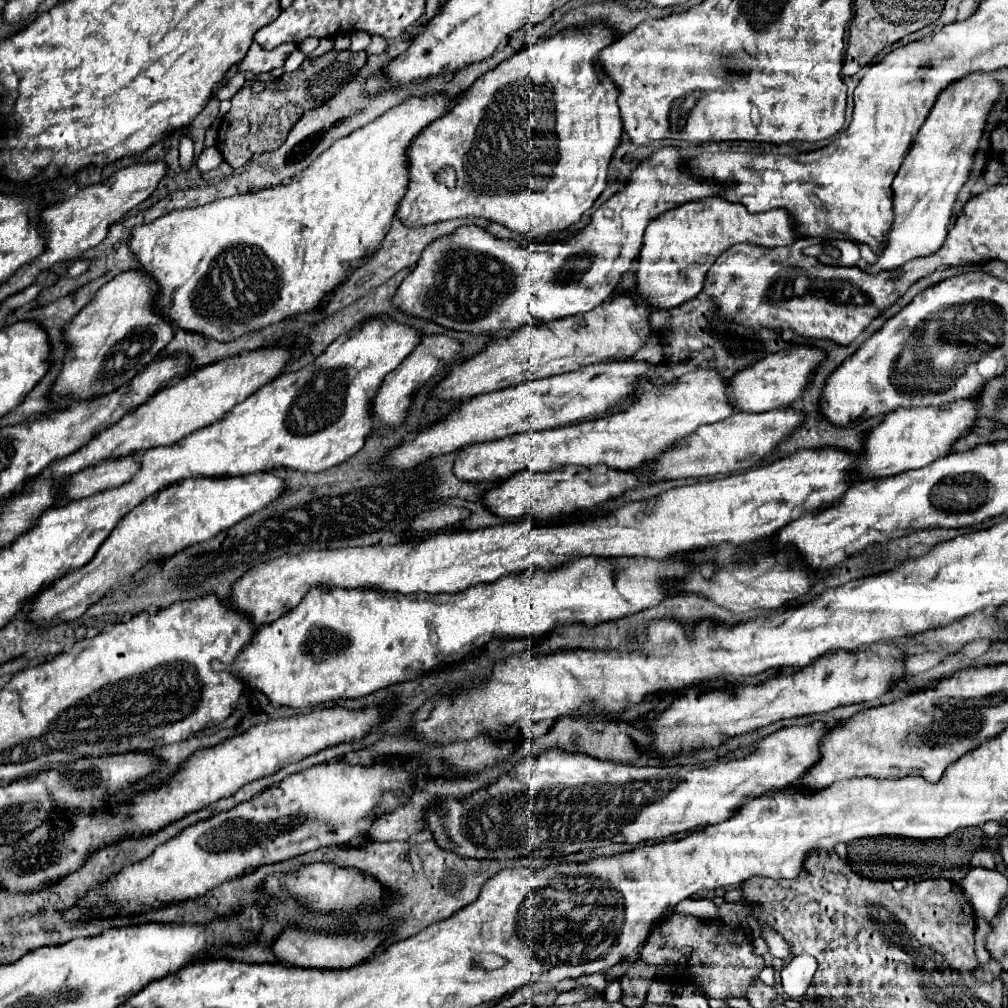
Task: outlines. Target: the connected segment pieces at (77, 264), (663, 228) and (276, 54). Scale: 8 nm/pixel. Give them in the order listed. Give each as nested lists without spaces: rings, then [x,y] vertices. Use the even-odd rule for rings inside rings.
[[[75,260],[73,264],[67,266],[67,278],[77,278],[77,276],[81,276],[83,272],[87,272],[89,266],[91,266],[89,260]]]
[[[721,196],[687,202],[661,214],[647,226],[639,268],[635,272],[637,292],[659,310],[675,308],[701,292],[707,270],[731,244],[791,246],[799,238],[803,236],[795,232],[795,222],[783,208],[751,214],[743,204],[733,204]]]
[[[253,42],[247,56],[241,62],[241,72],[249,70],[255,74],[261,74],[261,72],[271,72],[275,68],[281,68],[293,50],[297,50],[297,44],[293,42],[281,44],[275,50],[263,50],[257,42]]]

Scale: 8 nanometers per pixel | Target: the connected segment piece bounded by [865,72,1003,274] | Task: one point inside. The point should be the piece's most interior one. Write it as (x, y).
(940, 160)

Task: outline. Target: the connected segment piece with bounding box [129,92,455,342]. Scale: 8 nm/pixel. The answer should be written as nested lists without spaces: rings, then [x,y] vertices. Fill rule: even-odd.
[[[433,92],[429,96],[409,96],[405,102],[401,102],[399,106],[387,110],[383,116],[379,116],[377,120],[373,120],[371,124],[351,132],[349,136],[337,140],[329,150],[325,150],[319,158],[313,160],[311,166],[307,166],[303,172],[295,174],[291,178],[291,182],[279,184],[279,186],[271,186],[271,188],[263,188],[257,192],[247,192],[247,194],[235,194],[231,198],[221,198],[215,202],[209,202],[205,206],[195,206],[195,208],[183,208],[183,210],[173,210],[161,218],[157,218],[151,224],[143,224],[137,226],[131,232],[129,238],[129,248],[133,250],[133,254],[137,256],[137,260],[141,262],[141,270],[145,270],[151,278],[155,278],[161,284],[161,292],[157,296],[157,308],[161,310],[161,314],[169,316],[173,320],[173,324],[187,328],[191,332],[201,332],[209,338],[215,338],[219,342],[225,340],[235,340],[247,332],[259,330],[263,326],[281,322],[285,316],[293,316],[293,314],[301,314],[301,312],[309,312],[313,310],[327,294],[331,294],[337,286],[339,280],[345,280],[345,272],[349,268],[357,268],[361,266],[371,252],[375,252],[385,236],[385,232],[391,228],[391,222],[397,214],[399,202],[403,200],[405,192],[407,192],[407,182],[409,182],[409,160],[407,160],[407,150],[411,146],[411,142],[437,118],[441,118],[443,114],[447,114],[451,110],[451,106],[455,104],[453,96],[441,94],[441,92]],[[235,246],[245,246],[245,248],[257,248],[257,250],[231,250]]]

